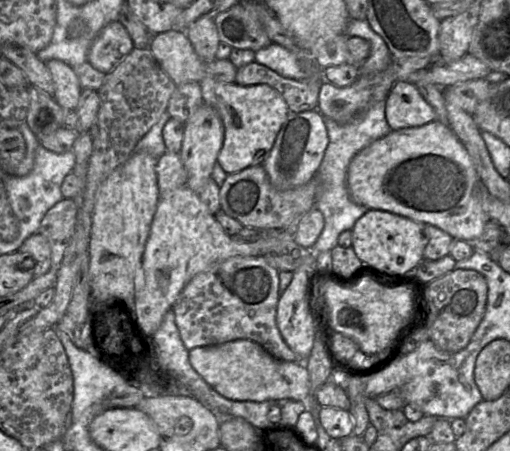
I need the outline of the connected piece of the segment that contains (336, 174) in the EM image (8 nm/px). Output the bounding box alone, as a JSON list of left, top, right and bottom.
[310,100,390,253]

